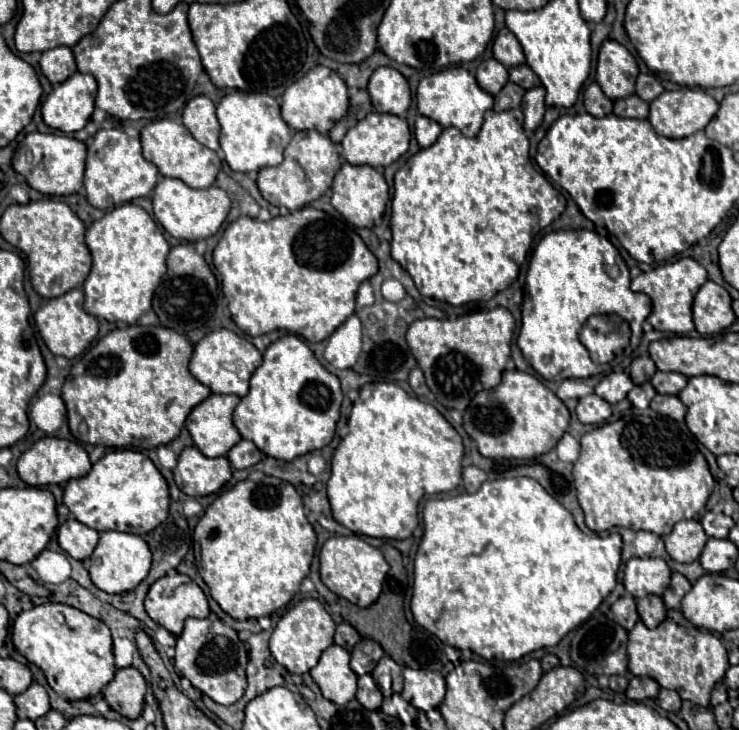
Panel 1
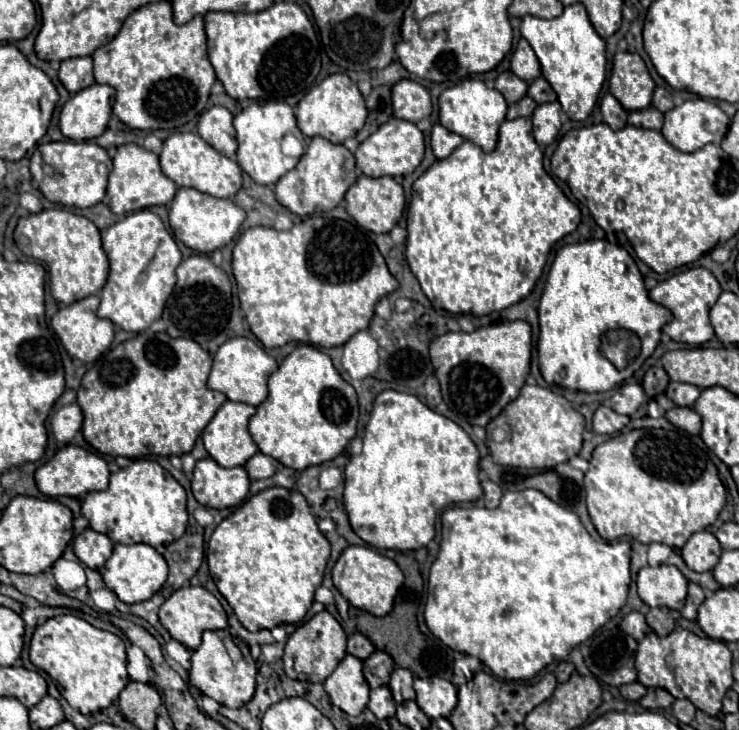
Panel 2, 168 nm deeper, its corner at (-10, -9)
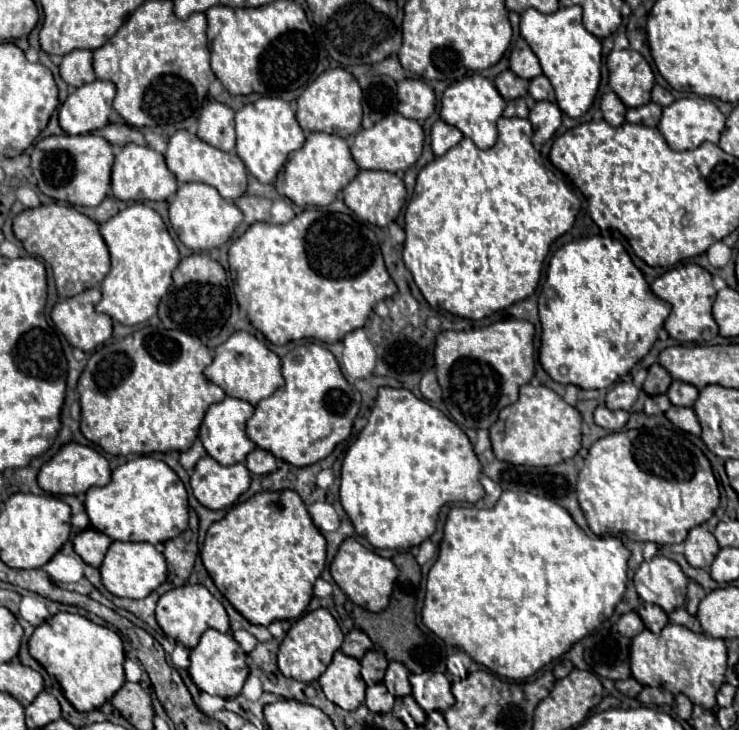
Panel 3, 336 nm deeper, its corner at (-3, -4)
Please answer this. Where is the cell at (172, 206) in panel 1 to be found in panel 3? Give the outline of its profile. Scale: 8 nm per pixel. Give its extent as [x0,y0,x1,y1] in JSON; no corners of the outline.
[168,183,242,251]

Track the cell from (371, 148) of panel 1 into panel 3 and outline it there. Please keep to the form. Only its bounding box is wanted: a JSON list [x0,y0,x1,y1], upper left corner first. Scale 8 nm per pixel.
[352,113,424,173]

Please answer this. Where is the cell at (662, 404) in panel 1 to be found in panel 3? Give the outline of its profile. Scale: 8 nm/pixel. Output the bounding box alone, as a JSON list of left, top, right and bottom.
[666,407,700,435]

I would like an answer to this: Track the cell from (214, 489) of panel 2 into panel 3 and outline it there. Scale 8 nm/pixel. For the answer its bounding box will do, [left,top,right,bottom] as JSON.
[190,457,250,509]

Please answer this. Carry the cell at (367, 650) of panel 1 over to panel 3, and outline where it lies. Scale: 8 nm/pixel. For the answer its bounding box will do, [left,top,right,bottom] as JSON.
[360,649,388,685]

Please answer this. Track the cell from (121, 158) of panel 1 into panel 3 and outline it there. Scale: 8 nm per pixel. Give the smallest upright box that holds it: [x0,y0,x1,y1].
[112,143,176,201]

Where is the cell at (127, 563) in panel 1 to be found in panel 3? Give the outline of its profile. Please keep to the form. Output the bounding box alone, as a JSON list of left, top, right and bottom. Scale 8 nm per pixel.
[100,541,166,599]

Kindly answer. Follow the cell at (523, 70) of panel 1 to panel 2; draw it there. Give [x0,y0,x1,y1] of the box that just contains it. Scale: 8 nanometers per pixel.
[529,76,557,104]

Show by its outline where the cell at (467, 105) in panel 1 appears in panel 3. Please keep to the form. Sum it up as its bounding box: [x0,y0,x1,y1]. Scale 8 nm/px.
[440,73,506,149]

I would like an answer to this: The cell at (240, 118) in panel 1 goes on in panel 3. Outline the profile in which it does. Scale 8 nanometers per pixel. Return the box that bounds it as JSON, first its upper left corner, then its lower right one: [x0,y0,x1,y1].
[234,97,304,183]

